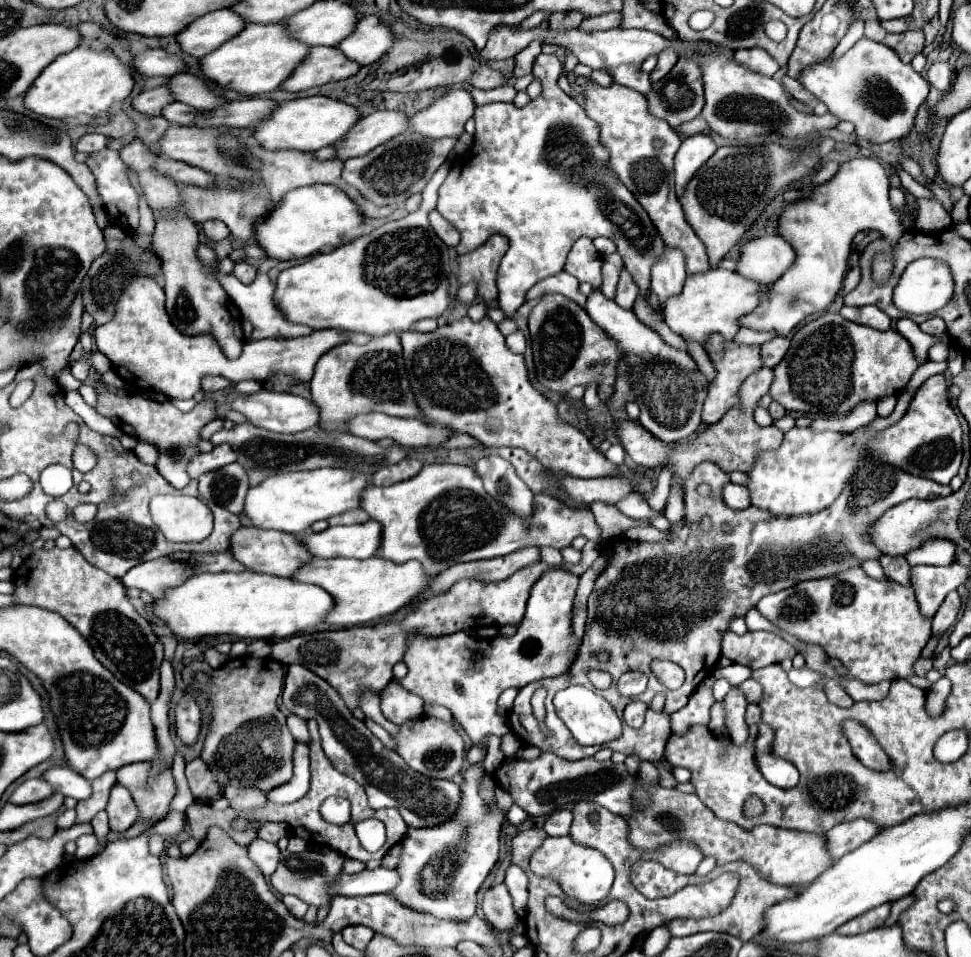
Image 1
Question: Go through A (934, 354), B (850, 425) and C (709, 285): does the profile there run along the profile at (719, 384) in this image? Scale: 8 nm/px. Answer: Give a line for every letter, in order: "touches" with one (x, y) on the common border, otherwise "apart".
A: apart
B: apart
C: touches (720, 336)

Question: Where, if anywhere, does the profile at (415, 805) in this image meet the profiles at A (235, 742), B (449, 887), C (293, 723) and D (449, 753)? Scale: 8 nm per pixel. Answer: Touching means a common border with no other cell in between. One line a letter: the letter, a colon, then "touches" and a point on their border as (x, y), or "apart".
A: touches (284, 680)
B: touches (448, 819)
C: touches (298, 716)
D: touches (418, 771)

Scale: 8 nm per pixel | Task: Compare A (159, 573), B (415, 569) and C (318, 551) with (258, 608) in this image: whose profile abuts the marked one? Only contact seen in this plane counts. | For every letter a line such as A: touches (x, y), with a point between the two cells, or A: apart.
A: touches (198, 573)
B: touches (319, 587)
C: apart

